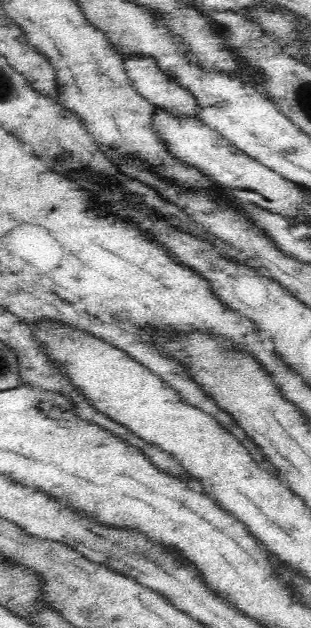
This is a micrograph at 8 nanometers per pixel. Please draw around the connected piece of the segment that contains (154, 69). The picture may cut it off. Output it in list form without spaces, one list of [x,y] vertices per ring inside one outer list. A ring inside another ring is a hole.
[[[123,55],[123,68],[131,86],[158,110],[173,118],[200,118],[193,93],[180,87],[161,71],[157,60],[141,55]]]

